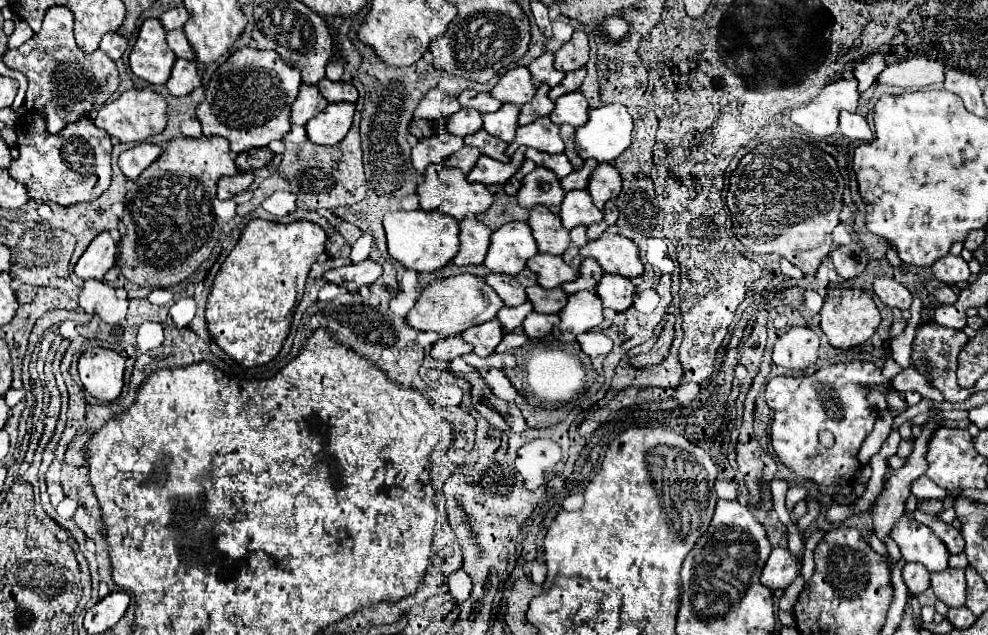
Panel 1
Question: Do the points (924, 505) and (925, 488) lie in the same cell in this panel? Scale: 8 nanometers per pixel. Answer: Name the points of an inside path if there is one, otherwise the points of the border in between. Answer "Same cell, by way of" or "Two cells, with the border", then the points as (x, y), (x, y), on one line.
Two cells, with the border (918, 500), (941, 499), (941, 501), (943, 501), (944, 503), (944, 509)

